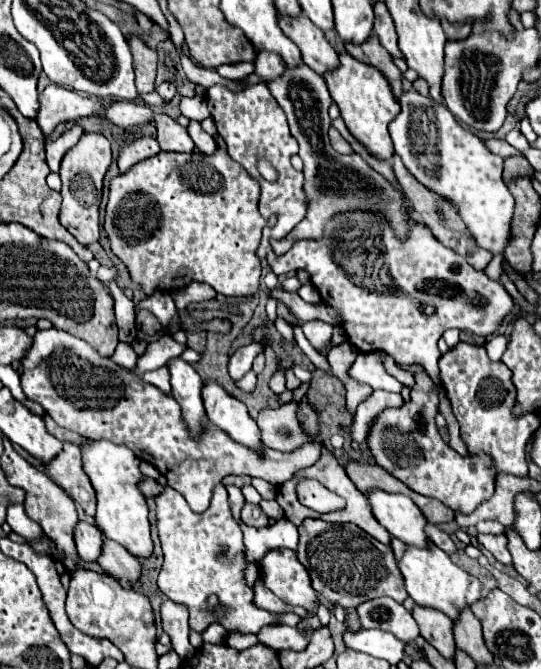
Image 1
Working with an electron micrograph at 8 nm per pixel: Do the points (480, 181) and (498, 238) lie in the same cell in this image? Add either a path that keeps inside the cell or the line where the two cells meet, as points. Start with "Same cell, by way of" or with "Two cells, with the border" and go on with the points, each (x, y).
Same cell, by way of (491, 210)

